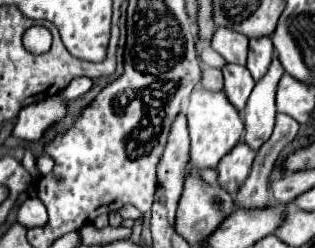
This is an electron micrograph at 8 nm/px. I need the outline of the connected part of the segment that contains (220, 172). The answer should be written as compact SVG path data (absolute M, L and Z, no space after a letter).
M241 141L227 157L223 157L217 165L217 183L227 193L237 193L241 183L249 177L255 153Z

